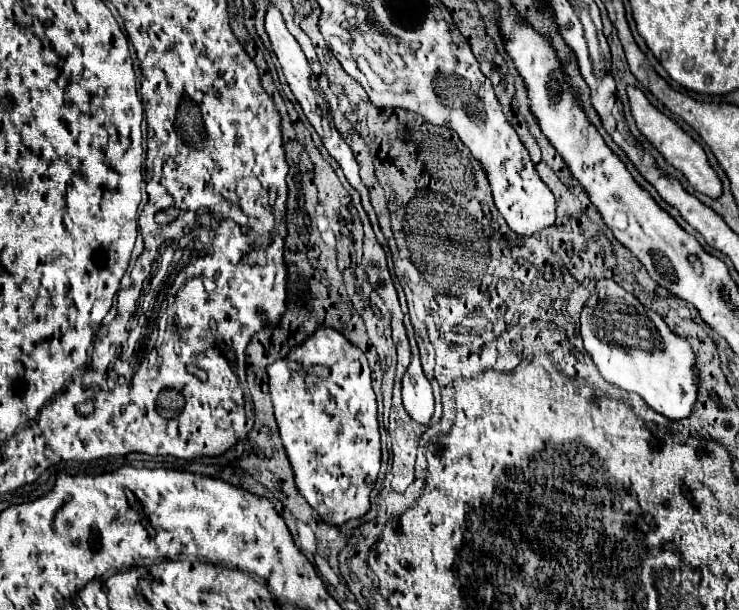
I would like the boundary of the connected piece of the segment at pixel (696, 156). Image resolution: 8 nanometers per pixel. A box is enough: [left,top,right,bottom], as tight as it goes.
[627,86,723,198]

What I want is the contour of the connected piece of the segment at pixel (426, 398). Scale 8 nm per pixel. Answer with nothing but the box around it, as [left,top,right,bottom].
[403,338,433,426]

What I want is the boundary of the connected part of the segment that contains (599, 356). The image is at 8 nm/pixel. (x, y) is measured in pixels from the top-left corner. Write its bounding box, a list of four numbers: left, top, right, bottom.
[581,282,699,420]

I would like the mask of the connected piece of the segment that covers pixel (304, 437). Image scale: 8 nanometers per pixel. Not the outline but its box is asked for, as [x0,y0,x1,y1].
[267,326,381,526]

